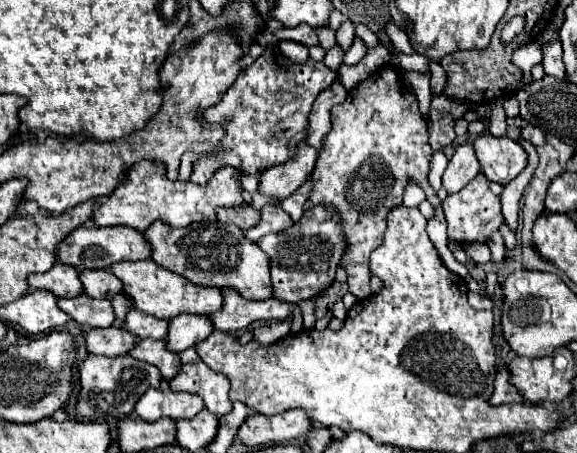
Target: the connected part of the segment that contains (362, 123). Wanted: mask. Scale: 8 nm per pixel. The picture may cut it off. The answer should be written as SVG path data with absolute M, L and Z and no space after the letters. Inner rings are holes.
M392 65L374 71L348 93L344 103L338 103L332 109L332 129L322 141L320 157L310 177L312 193L306 201L306 207L338 207L344 223L344 235L348 237L348 243L352 243L342 259L342 267L348 273L348 285L354 297L366 299L372 295L368 257L376 247L382 245L386 215L392 207L402 203L402 193L408 183L422 187L426 199L434 207L434 217L428 219L428 237L432 239L444 265L462 279L468 275L466 265L458 263L448 249L442 201L428 183L432 153L434 151L428 145L426 121L418 109L418 99L402 85L398 69Z

